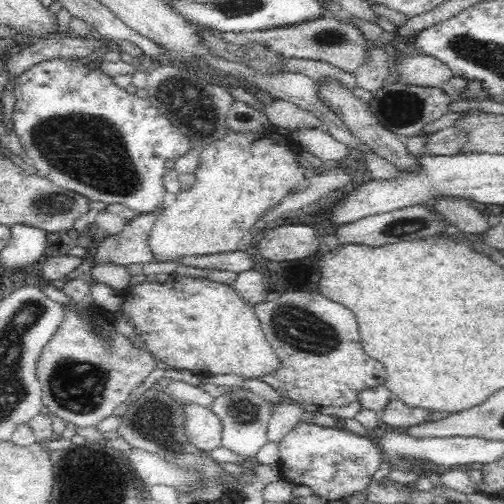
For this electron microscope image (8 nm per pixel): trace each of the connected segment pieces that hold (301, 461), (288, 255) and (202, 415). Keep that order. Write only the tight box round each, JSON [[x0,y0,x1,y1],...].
[[277,419,380,503],[257,224,320,262],[186,405,223,450]]

